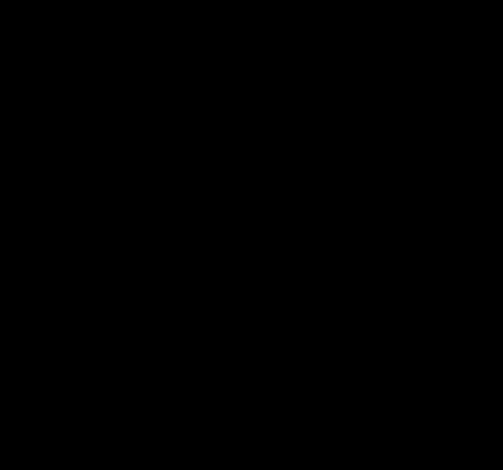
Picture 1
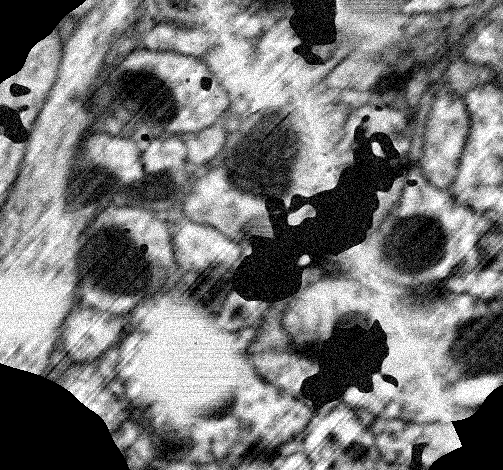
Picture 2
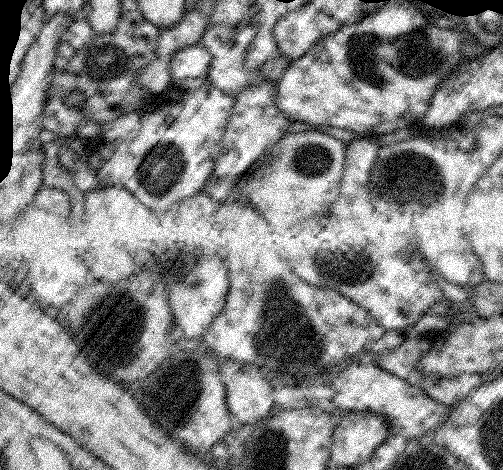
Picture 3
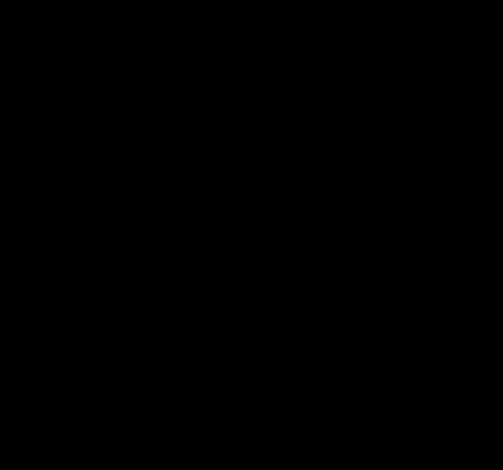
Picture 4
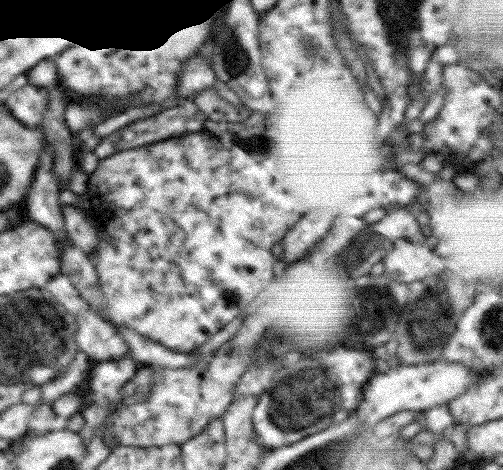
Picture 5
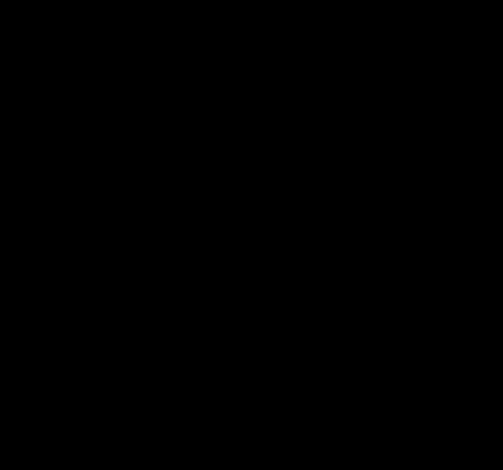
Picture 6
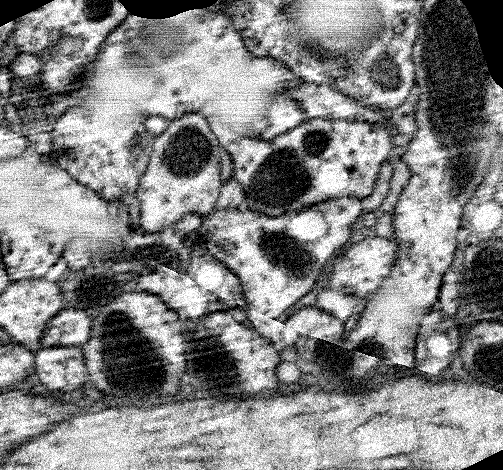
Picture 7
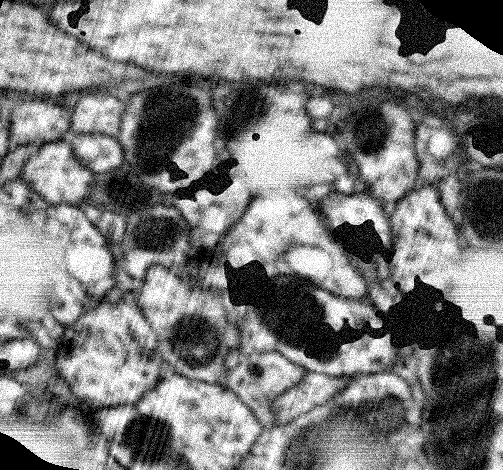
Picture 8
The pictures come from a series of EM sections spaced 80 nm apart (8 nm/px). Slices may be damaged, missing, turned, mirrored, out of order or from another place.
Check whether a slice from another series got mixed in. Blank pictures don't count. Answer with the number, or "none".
5

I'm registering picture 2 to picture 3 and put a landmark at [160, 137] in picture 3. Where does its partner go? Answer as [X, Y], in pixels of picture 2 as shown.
[230, 421]

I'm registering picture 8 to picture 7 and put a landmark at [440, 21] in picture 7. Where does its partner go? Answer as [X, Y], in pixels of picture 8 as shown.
[450, 464]

